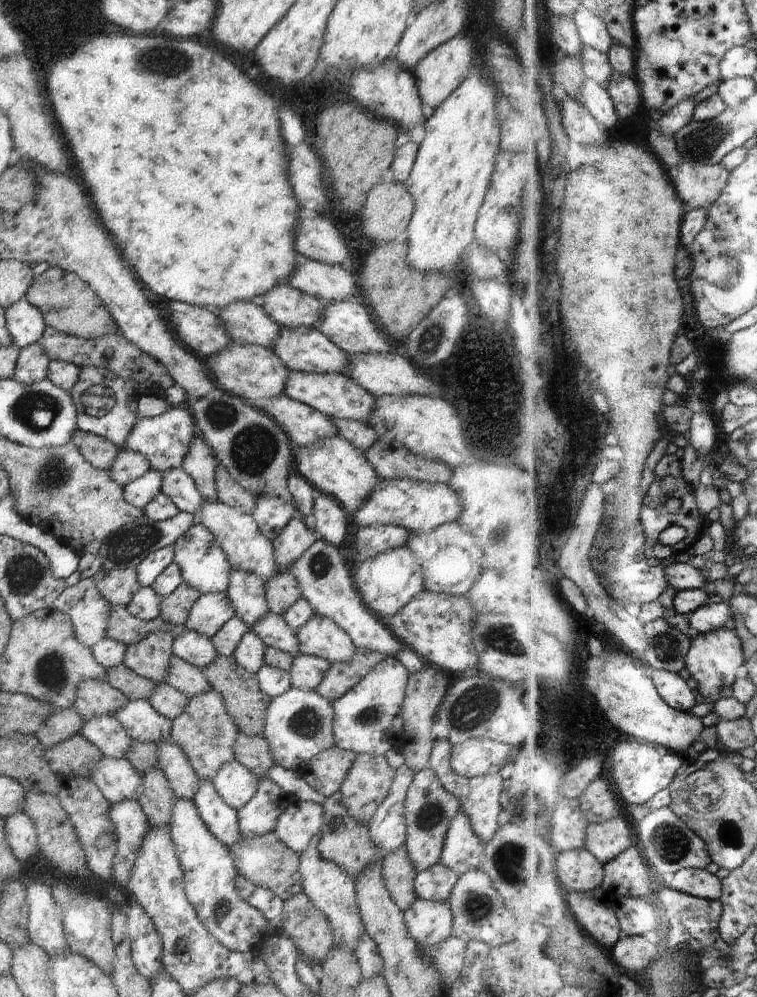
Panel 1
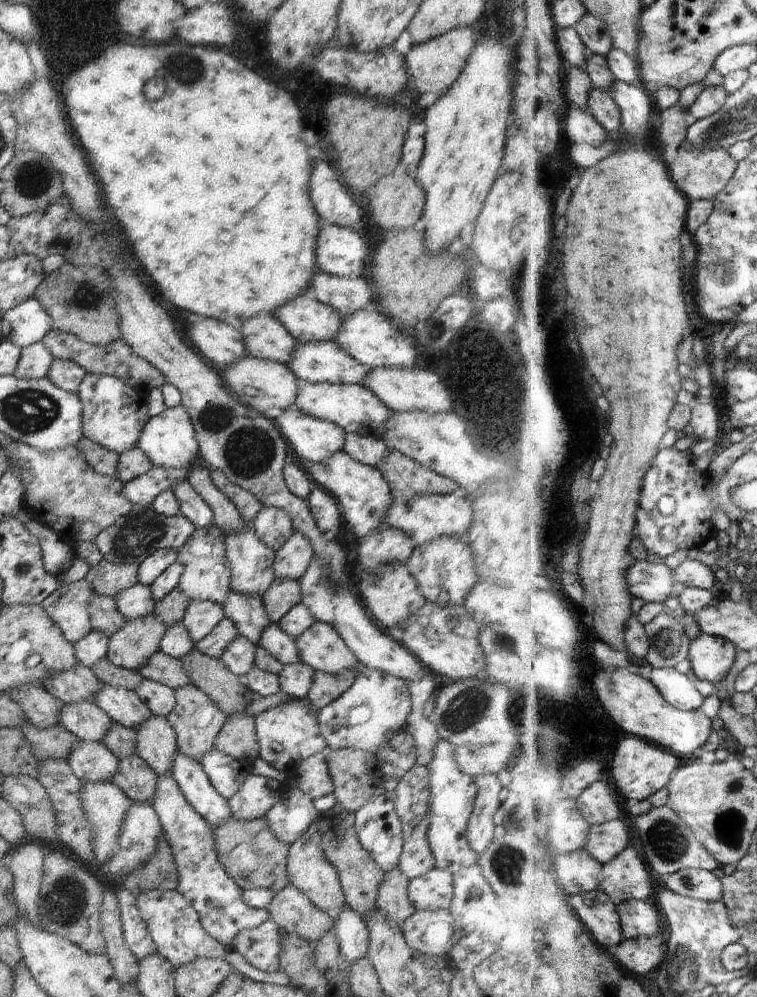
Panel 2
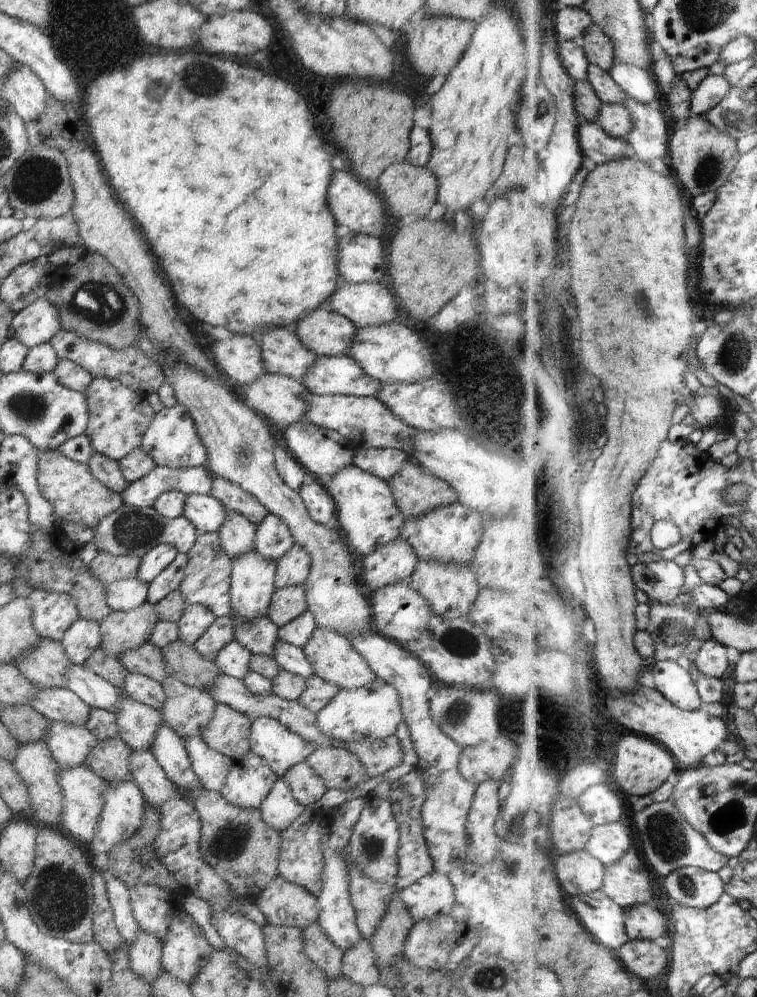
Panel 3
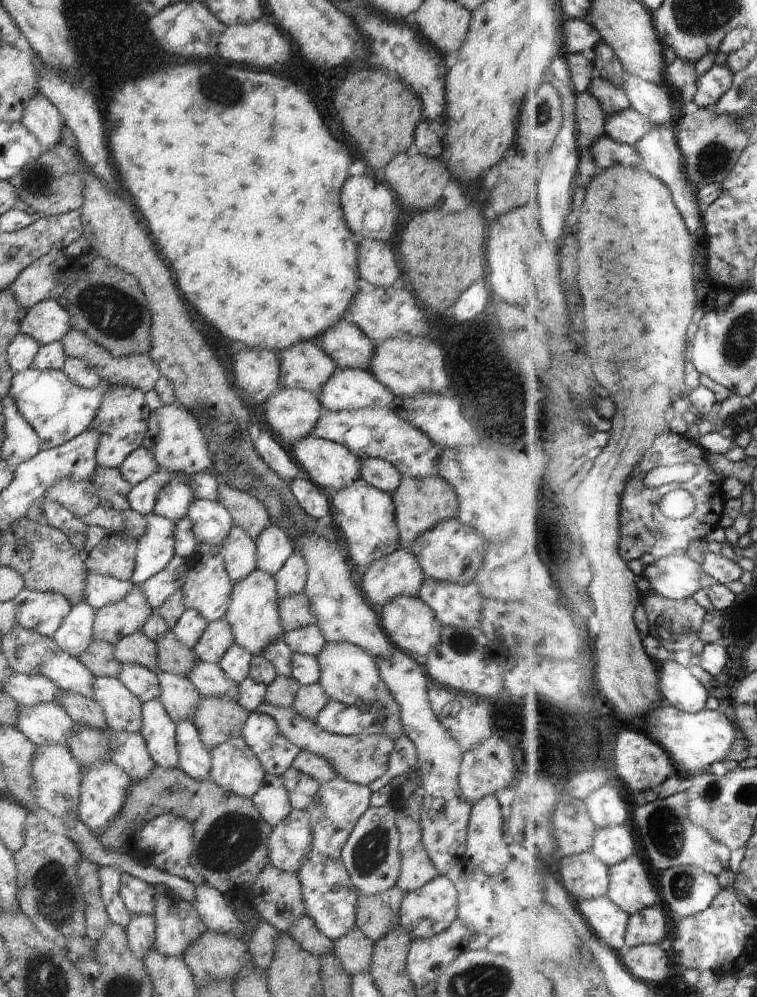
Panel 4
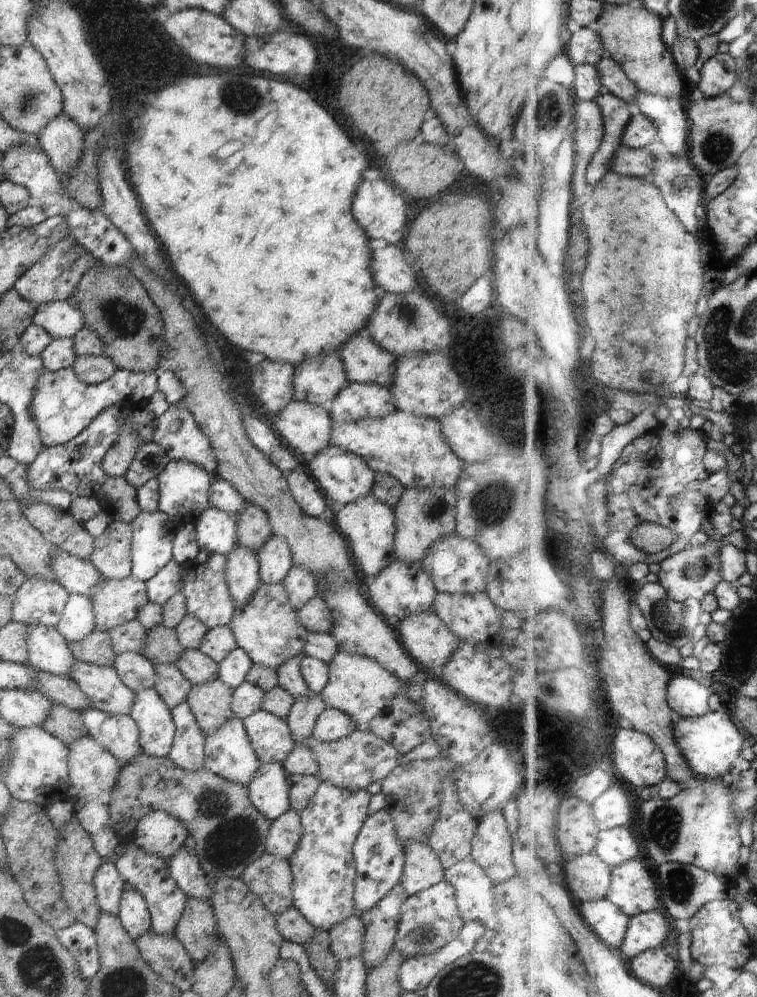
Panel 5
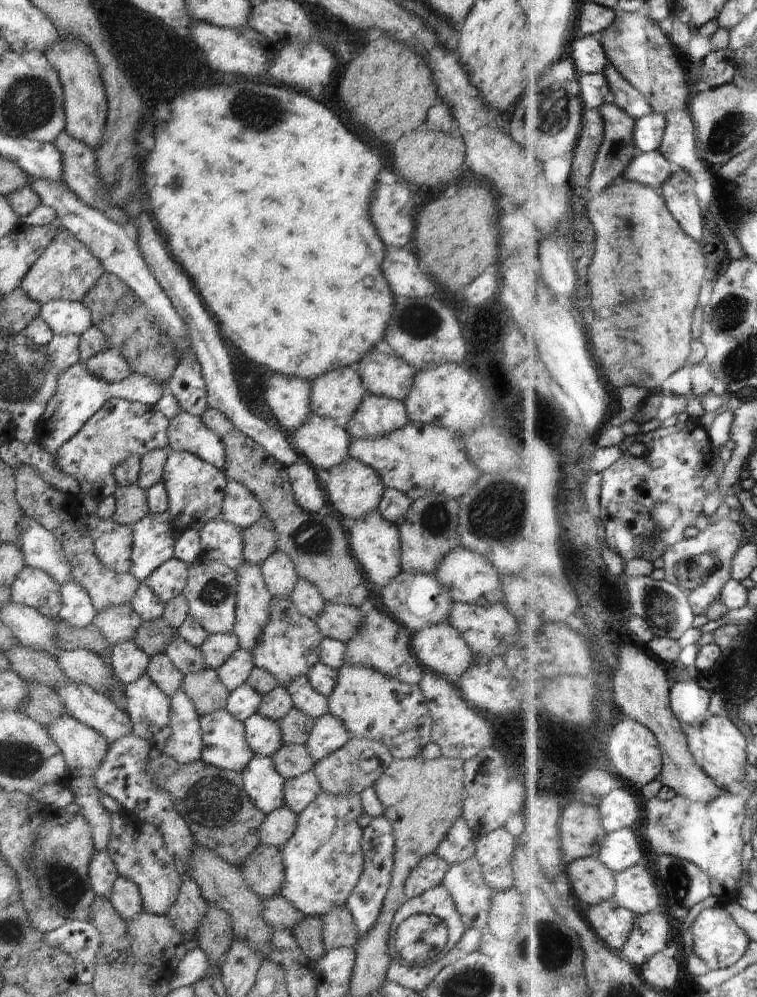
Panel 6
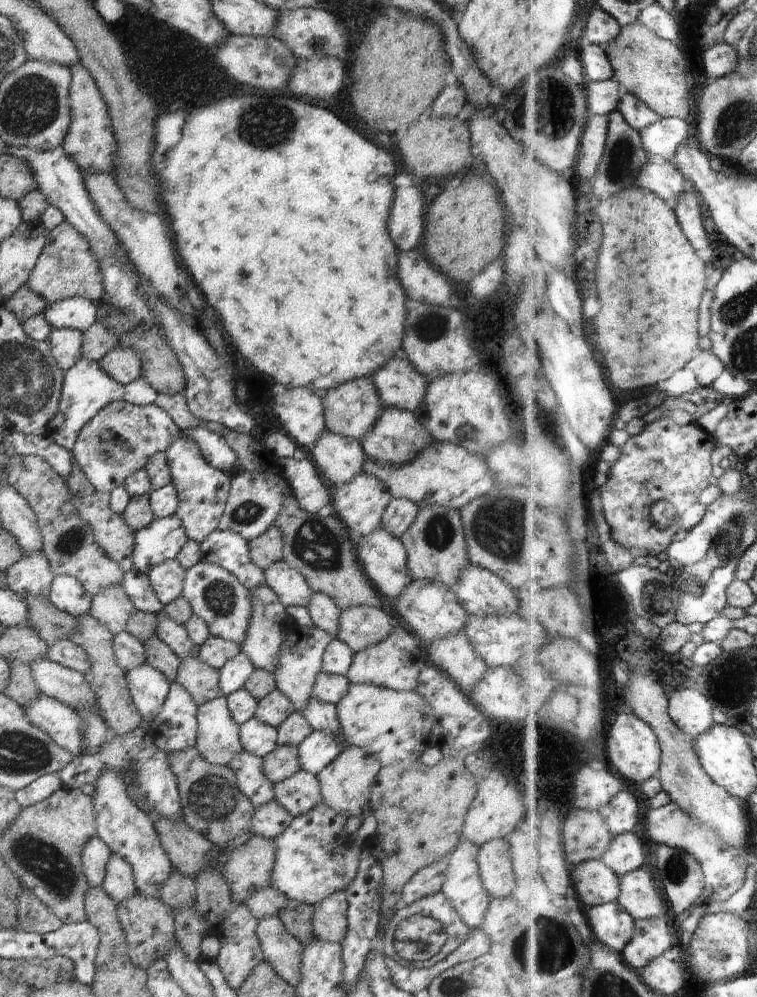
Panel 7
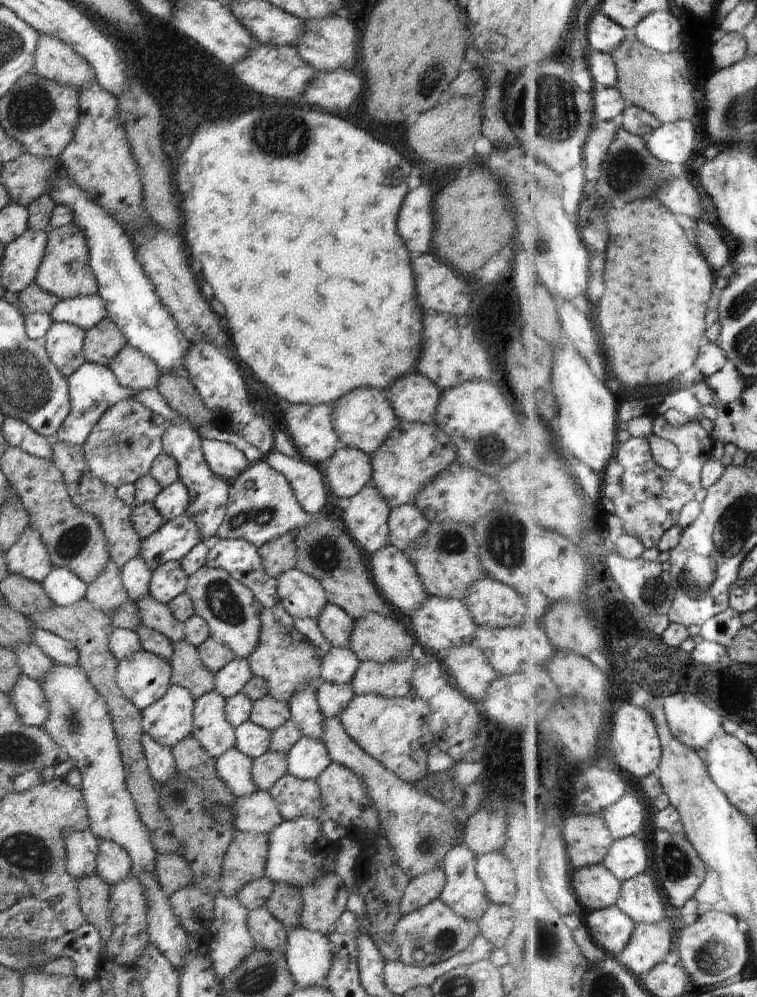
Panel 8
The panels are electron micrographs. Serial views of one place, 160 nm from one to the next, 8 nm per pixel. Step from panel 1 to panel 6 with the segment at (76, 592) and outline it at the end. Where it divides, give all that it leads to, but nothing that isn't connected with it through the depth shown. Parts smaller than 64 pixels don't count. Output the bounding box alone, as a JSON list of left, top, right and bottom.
[10,565,61,620]

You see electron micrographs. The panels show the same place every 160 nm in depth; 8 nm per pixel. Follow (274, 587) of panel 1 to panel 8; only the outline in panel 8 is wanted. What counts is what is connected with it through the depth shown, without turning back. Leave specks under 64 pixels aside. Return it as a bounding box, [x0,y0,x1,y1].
[349,612,414,663]

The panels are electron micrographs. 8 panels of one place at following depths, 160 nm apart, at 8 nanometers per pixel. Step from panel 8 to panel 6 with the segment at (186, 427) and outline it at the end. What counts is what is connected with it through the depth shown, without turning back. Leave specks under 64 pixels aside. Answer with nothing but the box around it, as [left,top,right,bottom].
[162,451,229,532]

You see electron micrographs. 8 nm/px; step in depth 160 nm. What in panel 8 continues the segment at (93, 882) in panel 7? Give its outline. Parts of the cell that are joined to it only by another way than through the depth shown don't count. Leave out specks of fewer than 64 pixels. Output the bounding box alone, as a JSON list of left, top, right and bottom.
[65,831,99,880]

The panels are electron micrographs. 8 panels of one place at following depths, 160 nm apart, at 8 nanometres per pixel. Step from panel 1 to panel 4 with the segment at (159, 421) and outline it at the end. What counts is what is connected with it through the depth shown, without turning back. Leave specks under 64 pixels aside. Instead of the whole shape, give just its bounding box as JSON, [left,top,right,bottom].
[148,400,213,477]

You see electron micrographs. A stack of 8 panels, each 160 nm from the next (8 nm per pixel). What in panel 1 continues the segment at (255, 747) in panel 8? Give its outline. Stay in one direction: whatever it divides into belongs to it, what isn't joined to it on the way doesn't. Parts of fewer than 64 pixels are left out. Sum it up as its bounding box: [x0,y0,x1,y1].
[263,687,334,770]

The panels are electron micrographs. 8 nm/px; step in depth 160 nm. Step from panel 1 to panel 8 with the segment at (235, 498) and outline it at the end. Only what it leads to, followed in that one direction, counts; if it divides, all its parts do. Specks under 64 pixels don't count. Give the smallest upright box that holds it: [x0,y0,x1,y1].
[258,533,296,578]

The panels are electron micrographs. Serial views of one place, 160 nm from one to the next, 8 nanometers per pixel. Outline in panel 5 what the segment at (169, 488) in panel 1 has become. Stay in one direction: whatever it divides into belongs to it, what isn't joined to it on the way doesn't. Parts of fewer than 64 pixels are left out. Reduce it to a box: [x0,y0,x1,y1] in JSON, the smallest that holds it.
[195,507,237,556]

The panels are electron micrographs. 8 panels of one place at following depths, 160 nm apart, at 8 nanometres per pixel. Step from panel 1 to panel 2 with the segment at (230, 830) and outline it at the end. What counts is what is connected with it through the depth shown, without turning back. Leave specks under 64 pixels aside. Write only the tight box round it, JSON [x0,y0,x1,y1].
[171,750,232,828]

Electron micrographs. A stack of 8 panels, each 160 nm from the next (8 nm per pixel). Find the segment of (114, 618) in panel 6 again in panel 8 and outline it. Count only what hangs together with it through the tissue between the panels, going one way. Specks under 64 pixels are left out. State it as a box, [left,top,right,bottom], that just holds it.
[85,559,129,617]

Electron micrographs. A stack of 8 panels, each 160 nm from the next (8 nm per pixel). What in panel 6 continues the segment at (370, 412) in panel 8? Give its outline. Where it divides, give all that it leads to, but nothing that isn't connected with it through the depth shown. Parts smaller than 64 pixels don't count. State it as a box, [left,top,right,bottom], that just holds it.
[309,367,368,423]

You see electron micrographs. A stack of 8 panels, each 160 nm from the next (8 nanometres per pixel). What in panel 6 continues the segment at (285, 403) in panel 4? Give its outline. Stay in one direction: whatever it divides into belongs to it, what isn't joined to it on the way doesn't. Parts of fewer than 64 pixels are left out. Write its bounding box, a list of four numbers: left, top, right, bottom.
[289,413,349,471]

